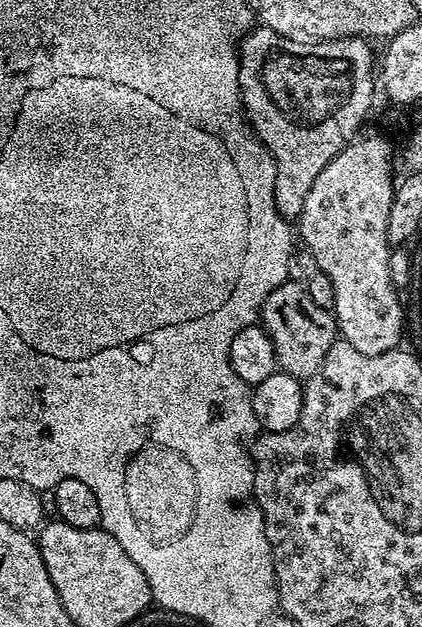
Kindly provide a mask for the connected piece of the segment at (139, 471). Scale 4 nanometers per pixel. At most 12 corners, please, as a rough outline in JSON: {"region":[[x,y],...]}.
{"region":[[143,443],[123,463],[123,499],[151,551],[199,519],[187,451]]}

